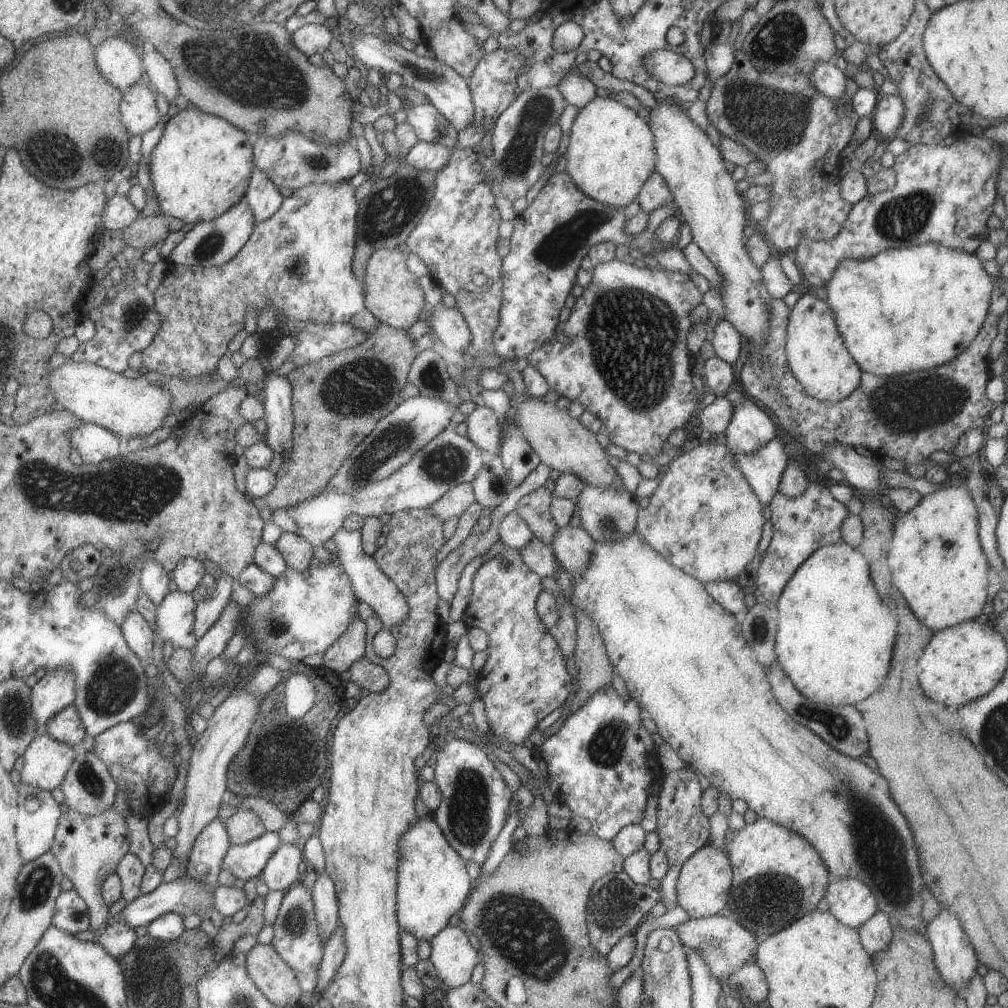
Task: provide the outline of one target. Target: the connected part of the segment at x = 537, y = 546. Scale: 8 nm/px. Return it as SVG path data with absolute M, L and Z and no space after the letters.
M532 536L524 547L518 550L525 566L540 578L554 576L561 566L557 564L553 551L536 536Z

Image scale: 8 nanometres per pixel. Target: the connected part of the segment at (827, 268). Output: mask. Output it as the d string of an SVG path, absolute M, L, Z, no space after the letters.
M965 132L950 145L911 145L894 158L892 165L896 172L893 188L870 195L852 204L841 230L830 241L799 239L791 250L791 258L799 274L813 287L824 287L842 260L863 260L875 256L885 249L900 249L909 245L937 243L945 248L974 254L980 242L987 240L987 218L995 202L996 180L1000 167L1000 148L997 142Z

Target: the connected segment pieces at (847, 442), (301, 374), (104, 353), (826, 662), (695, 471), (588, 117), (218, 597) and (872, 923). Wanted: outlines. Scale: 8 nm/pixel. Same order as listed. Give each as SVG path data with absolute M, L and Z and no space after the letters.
M783 299L769 301L770 327L764 344L749 358L740 371L741 390L744 396L754 400L768 412L772 412L777 426L797 439L812 455L817 456L824 447L843 445L846 447L864 446L872 456L903 460L905 466L918 464L927 459L935 450L952 454L960 434L969 429L980 429L985 418L992 412L994 404L985 396L985 387L991 377L987 349L991 340L997 336L998 316L988 312L983 324L977 331L969 346L962 350L953 360L945 364L893 376L875 376L862 371L857 388L837 402L820 401L805 394L795 375L790 371L784 351L786 326L790 309Z
M379 323L361 344L295 367L287 373L292 388L292 445L275 473L277 480L273 492L252 500L257 510L266 507L272 512L277 508L291 508L322 492L327 481L342 465L342 460L373 430L380 418L387 416L402 401L399 390L405 386L415 357L413 341L404 330Z
M135 282L126 286L109 305L99 306L102 315L94 322L93 338L80 343L70 360L76 363L93 363L114 373L122 373L127 368L127 358L133 352L142 351L157 334L160 320L153 305L152 292L146 286Z
M842 540L814 550L789 577L777 599L776 662L794 687L817 704L843 707L877 692L887 676L898 624L894 612L881 604L870 577L868 560Z
M712 439L700 442L686 453L670 460L667 465L667 468L660 471L662 478L649 498L647 507L637 511L637 536L675 568L686 572L700 583L738 576L755 556L765 518L761 515L762 504L739 470L732 452L725 444Z
M596 96L579 109L573 121L565 159L575 186L594 201L623 209L655 171L654 138L649 125L632 109L609 96Z
M222 572L222 575L215 580L213 592L209 593L208 597L204 597L204 601L197 603L194 608L193 634L196 639L201 638L215 624L221 611L231 599L235 584L232 578Z
M878 910L858 928L857 934L863 948L873 956L887 950L894 930L889 917Z

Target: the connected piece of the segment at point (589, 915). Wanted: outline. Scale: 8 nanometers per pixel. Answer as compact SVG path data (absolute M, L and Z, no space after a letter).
M623 871L607 873L595 880L589 891L585 915L592 947L600 955L606 956L622 936L635 932L657 902L662 902L659 888L635 884Z

